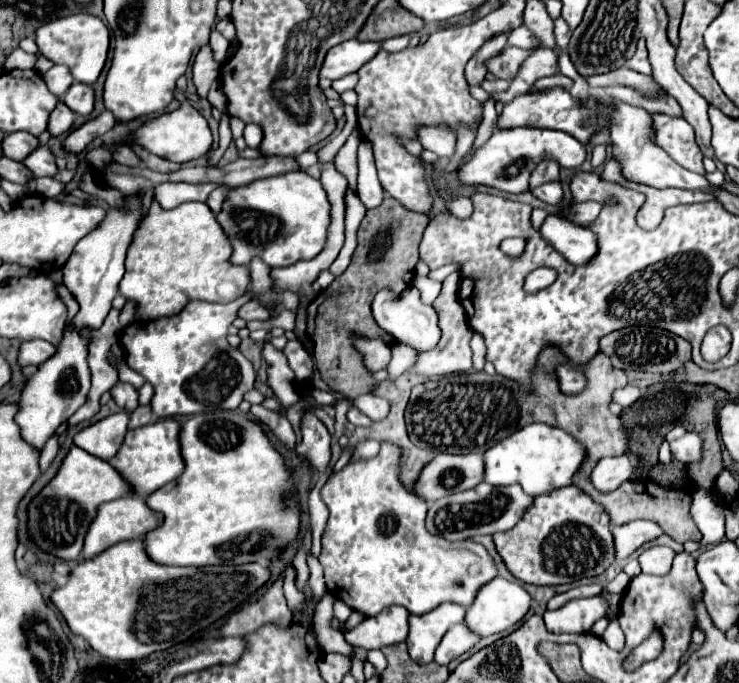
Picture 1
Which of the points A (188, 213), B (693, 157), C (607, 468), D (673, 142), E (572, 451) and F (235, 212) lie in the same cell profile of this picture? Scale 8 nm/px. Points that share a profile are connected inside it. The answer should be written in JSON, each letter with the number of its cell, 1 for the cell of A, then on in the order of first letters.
{"A":1,"B":2,"C":3,"D":2,"E":4,"F":5}

